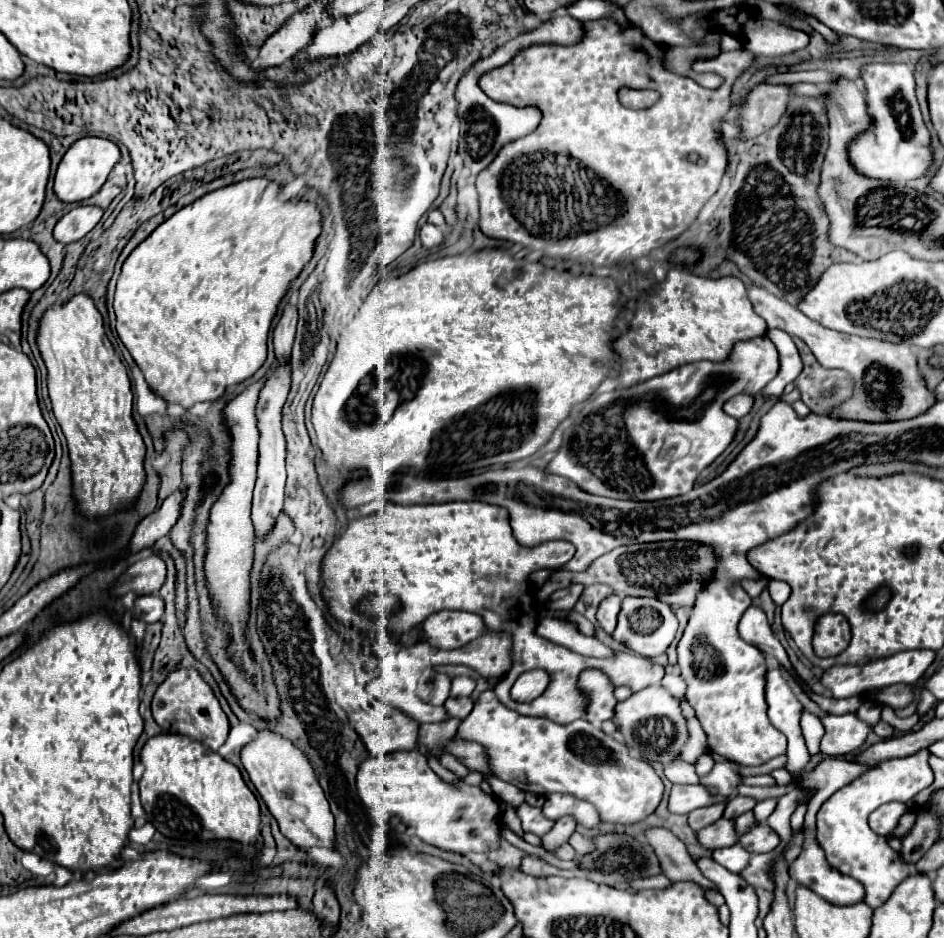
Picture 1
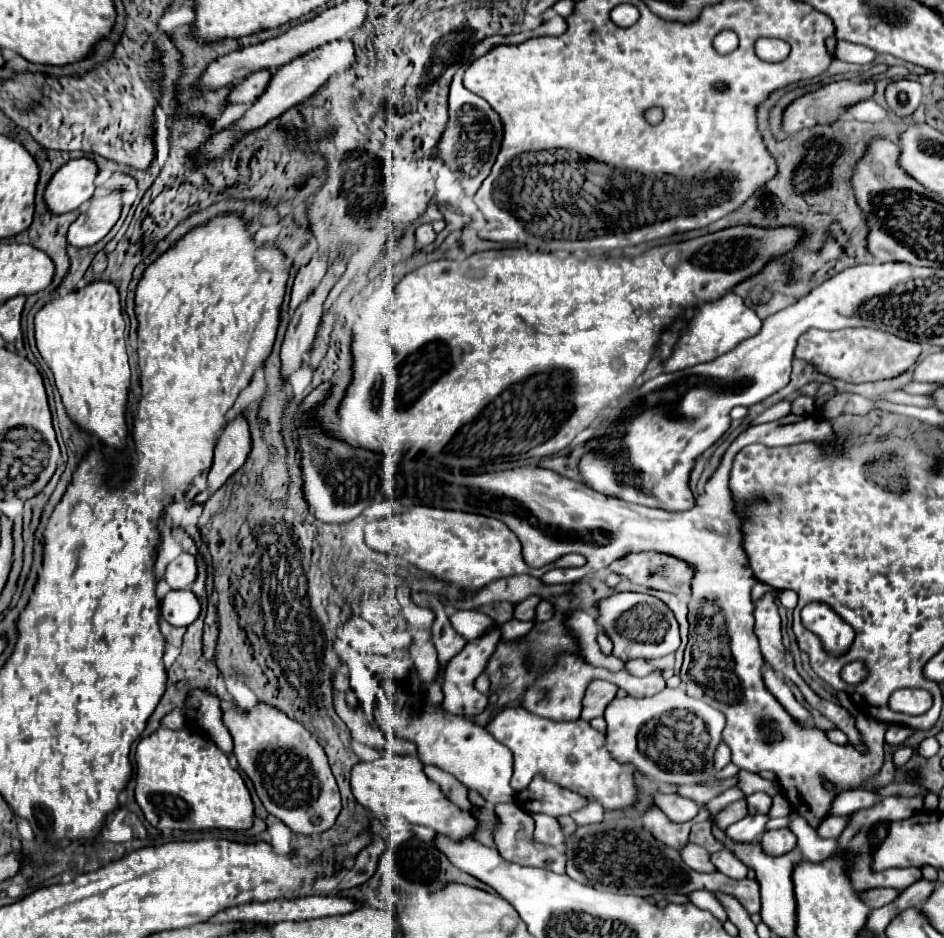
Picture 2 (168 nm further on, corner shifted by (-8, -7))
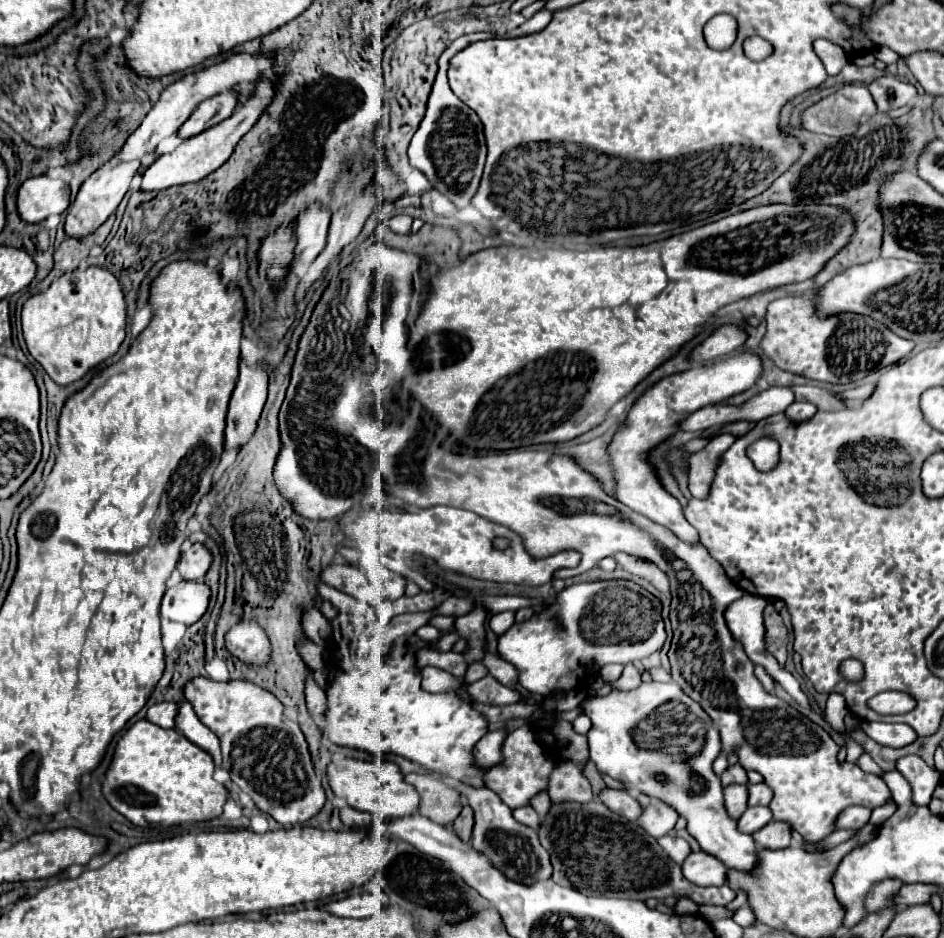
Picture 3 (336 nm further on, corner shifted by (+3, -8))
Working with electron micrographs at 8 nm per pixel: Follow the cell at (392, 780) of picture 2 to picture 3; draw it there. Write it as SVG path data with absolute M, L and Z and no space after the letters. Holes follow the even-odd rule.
M336 759L326 767L330 789L336 797L346 799L346 803L358 811L366 811L384 819L406 817L418 811L418 793L408 785L392 761L360 761L360 759Z

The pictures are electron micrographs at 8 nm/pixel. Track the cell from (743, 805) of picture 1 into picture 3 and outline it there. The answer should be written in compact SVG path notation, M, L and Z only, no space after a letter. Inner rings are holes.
M758 783L758 785L748 785L750 791L750 799L748 805L756 807L756 805L768 805L772 801L772 789L766 783Z

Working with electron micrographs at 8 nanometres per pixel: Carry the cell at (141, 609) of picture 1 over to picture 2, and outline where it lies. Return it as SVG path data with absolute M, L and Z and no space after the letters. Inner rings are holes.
M171 590L161 602L163 618L171 626L189 626L199 616L199 610L199 600L189 590Z

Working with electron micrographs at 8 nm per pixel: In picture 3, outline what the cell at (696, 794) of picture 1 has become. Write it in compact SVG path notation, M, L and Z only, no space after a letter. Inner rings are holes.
M652 799L652 803L642 811L638 825L644 827L644 831L648 831L652 837L658 839L658 837L670 833L674 829L676 821L678 821L678 813L670 805L662 803L658 799Z

